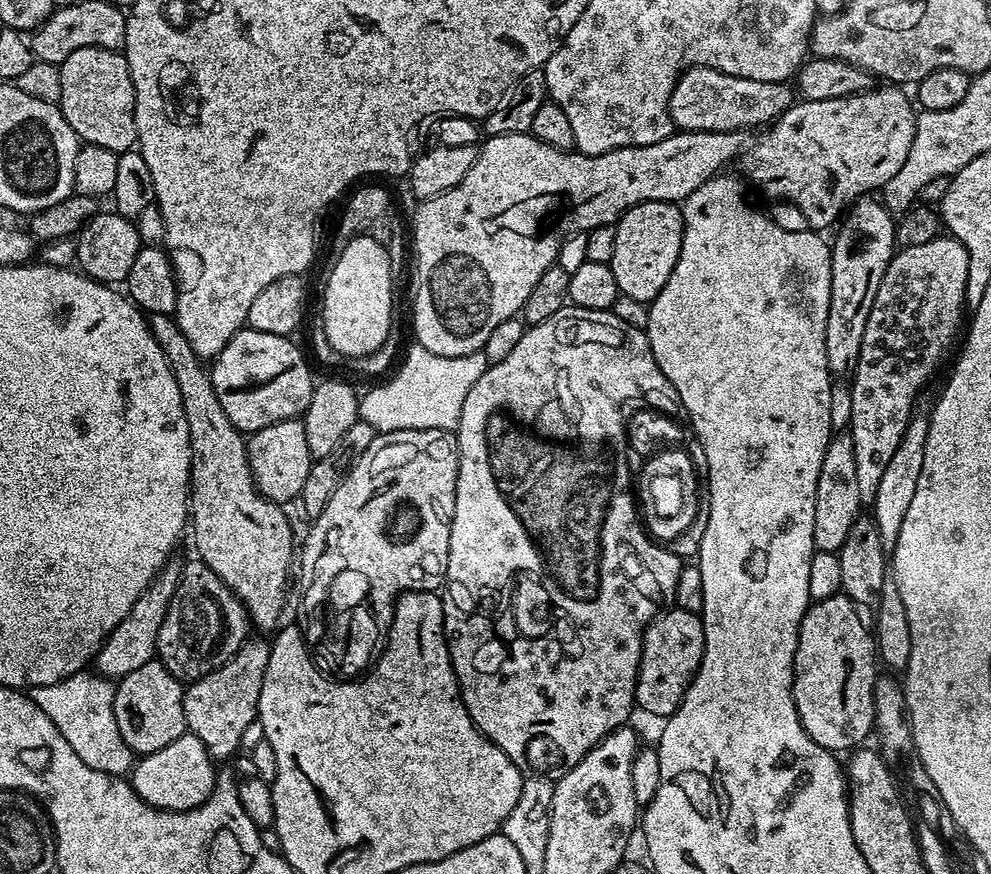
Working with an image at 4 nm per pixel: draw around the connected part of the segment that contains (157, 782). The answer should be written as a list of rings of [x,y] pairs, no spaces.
[[[186,730],[174,738],[170,746],[162,746],[162,750],[154,750],[154,754],[149,756],[140,756],[130,773],[130,783],[142,802],[162,812],[189,812],[202,806],[216,788],[218,768],[215,766],[214,758],[204,743]]]

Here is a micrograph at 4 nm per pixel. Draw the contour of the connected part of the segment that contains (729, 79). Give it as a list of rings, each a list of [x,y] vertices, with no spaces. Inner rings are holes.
[[[706,66],[688,68],[678,78],[670,94],[668,113],[673,125],[682,132],[743,132],[759,124],[771,125],[797,103],[798,96],[788,82],[757,82],[738,78]]]

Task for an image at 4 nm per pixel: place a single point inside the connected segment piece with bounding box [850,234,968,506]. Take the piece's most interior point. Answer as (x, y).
(917, 314)

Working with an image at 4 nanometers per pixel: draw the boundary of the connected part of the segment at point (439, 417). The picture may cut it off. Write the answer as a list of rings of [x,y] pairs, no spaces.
[[[413,343],[408,353],[402,356],[404,365],[395,369],[396,377],[372,388],[368,393],[360,396],[359,419],[364,420],[377,433],[397,432],[398,430],[446,430],[455,432],[460,426],[462,418],[462,402],[466,402],[466,394],[470,394],[470,386],[482,378],[482,374],[489,366],[483,350],[471,352],[465,356],[439,356],[426,350],[421,344]]]

